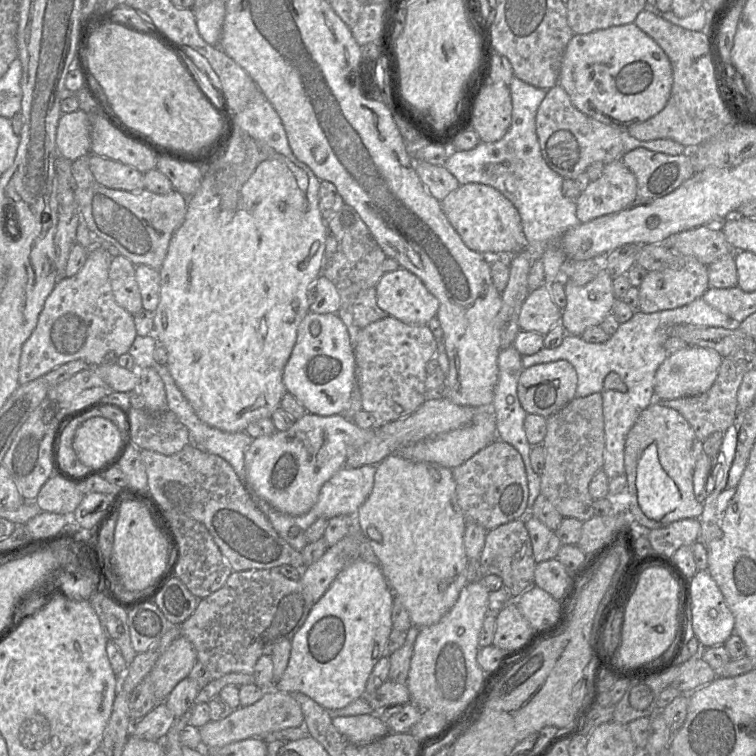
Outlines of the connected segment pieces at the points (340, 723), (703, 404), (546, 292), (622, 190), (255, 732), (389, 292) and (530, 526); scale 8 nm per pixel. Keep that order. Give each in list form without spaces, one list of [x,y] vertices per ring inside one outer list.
[[[361,714],[332,718],[334,727],[352,744],[363,746],[390,733],[378,714]]]
[[[725,357],[719,368],[718,376],[706,392],[696,395],[661,401],[663,406],[679,412],[691,425],[701,441],[717,431],[725,432],[735,421],[738,414],[738,390],[745,373],[751,367],[749,357]]]
[[[549,285],[529,292],[520,310],[518,325],[521,331],[546,335],[561,321],[561,311],[553,302]]]
[[[615,160],[604,165],[602,175],[590,181],[575,200],[576,217],[581,223],[620,212],[637,199],[637,181],[633,173]]]
[[[269,688],[263,697],[254,704],[240,706],[226,718],[208,722],[199,728],[199,731],[203,749],[218,749],[233,742],[249,738],[264,739],[267,734],[272,732],[301,726],[304,726],[304,716],[293,695]]]
[[[405,268],[384,273],[375,289],[378,306],[403,323],[427,325],[437,316],[438,299]]]
[[[529,512],[523,519],[531,540],[535,562],[540,563],[556,558],[561,542],[555,531],[549,529]]]

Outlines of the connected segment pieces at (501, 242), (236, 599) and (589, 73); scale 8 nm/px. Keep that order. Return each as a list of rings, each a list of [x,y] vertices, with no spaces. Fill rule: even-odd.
[[[469,183],[460,185],[441,201],[441,207],[465,245],[487,256],[512,256],[525,249],[520,215],[514,205],[495,188]]]
[[[277,568],[232,571],[224,586],[201,599],[192,615],[179,626],[181,636],[192,643],[198,661],[206,666],[211,680],[228,673],[253,674],[254,666],[261,656],[271,656],[278,642],[293,638],[305,622],[313,605],[302,583],[288,579]]]
[[[630,23],[626,25],[612,26],[606,29],[596,30],[594,32],[583,35],[574,34],[568,42],[564,55],[562,57],[558,84],[565,90],[572,105],[577,110],[596,121],[599,121],[611,127],[615,127],[616,129],[627,130],[631,125],[642,123],[655,116],[666,106],[666,103],[671,94],[673,74],[670,61],[662,48],[652,38],[641,31],[635,25],[635,23]]]

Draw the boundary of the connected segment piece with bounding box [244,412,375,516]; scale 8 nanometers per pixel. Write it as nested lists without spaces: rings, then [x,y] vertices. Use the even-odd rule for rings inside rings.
[[[306,412],[286,431],[254,438],[244,454],[244,469],[254,491],[273,508],[303,515],[317,502],[323,484],[344,467],[347,448],[372,439],[374,429],[362,429],[341,414],[320,416]]]

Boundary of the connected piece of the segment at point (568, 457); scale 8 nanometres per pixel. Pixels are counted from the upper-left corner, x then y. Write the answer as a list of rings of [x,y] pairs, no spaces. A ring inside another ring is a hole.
[[[591,394],[574,398],[564,408],[547,417],[542,446],[545,466],[540,475],[540,493],[556,508],[563,518],[584,522],[594,516],[594,499],[589,493],[593,476],[602,469],[604,459],[604,418],[602,398]]]

